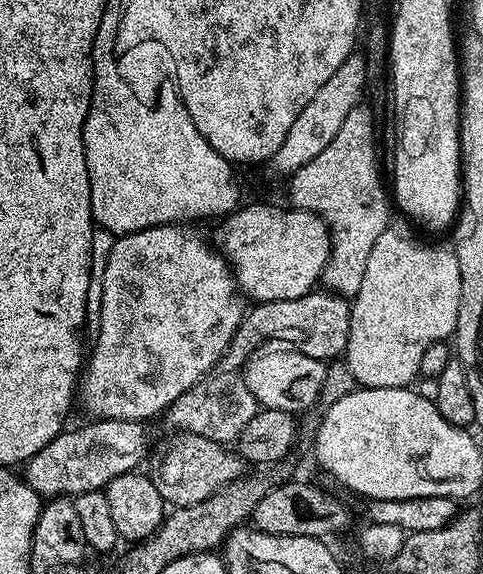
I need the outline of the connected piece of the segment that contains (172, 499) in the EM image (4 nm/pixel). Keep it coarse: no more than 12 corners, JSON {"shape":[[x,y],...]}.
{"shape":[[180,432],[155,473],[170,507],[199,504],[238,481],[245,459]]}

